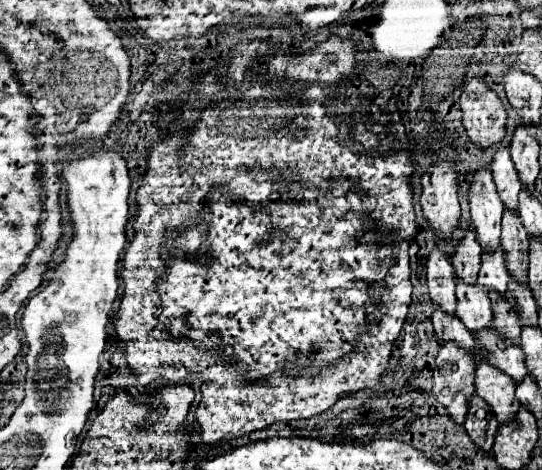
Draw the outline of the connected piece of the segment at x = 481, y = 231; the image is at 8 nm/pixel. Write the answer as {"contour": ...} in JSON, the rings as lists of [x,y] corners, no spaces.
{"contour":[[[479,169],[477,173],[473,173],[469,207],[473,227],[477,227],[477,241],[481,243],[481,249],[495,251],[499,247],[503,203],[497,195],[497,187],[489,169]]]}

